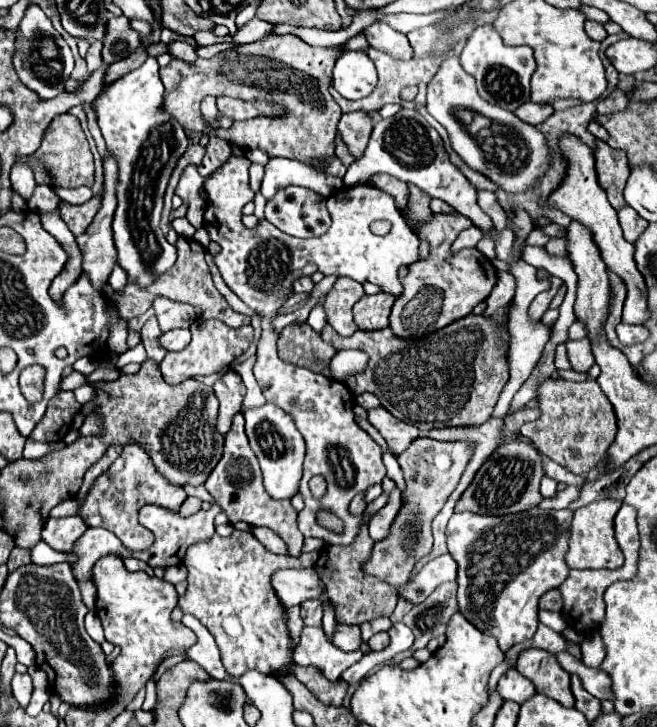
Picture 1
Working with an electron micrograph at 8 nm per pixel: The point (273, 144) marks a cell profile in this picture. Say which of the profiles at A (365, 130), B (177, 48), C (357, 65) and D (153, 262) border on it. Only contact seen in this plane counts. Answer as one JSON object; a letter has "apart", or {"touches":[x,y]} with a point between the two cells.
{"A":{"touches":[338,123]},"B":{"touches":[186,62]},"C":{"touches":[333,65]},"D":{"touches":[163,103]}}

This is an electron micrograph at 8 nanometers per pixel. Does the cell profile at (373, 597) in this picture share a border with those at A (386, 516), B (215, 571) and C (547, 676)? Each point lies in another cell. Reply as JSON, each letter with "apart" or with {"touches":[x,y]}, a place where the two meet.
{"A":{"touches":[369,534]},"B":{"touches":[318,559]},"C":"apart"}

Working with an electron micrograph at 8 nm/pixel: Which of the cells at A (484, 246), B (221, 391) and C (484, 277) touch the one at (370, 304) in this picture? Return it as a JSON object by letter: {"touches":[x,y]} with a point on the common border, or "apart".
{"A":"apart","B":"apart","C":{"touches":[390,312]}}

